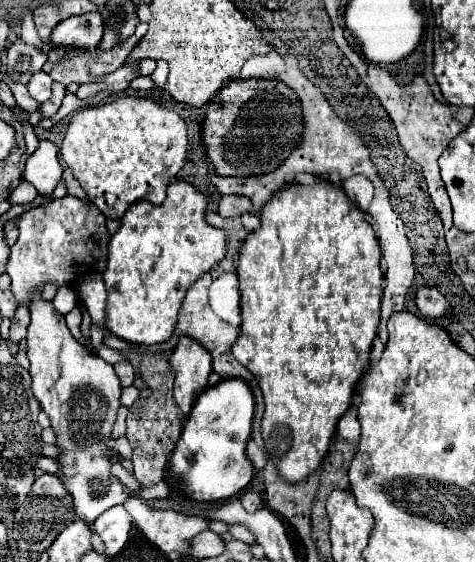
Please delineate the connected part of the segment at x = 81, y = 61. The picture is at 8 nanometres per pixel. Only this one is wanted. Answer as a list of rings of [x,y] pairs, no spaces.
[[[139,23],[135,33],[125,39],[121,45],[115,45],[109,51],[99,49],[79,49],[71,57],[65,57],[57,61],[57,65],[49,71],[53,81],[59,81],[63,85],[77,83],[95,83],[103,75],[113,73],[117,67],[121,67],[131,53],[131,49],[139,43],[139,39],[147,33],[147,23]]]

